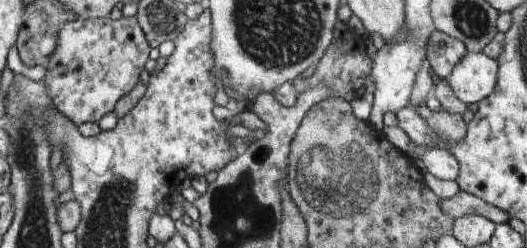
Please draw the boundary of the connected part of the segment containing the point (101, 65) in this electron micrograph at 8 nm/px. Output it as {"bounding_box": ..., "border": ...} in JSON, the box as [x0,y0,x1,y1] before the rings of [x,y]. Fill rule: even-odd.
{"bounding_box":[44,16,150,126],"border":[[[135,16],[118,20],[77,19],[66,24],[58,38],[57,50],[50,59],[44,85],[54,99],[54,108],[77,126],[86,121],[100,121],[128,91],[137,86],[142,63],[150,53],[149,40]]]}

